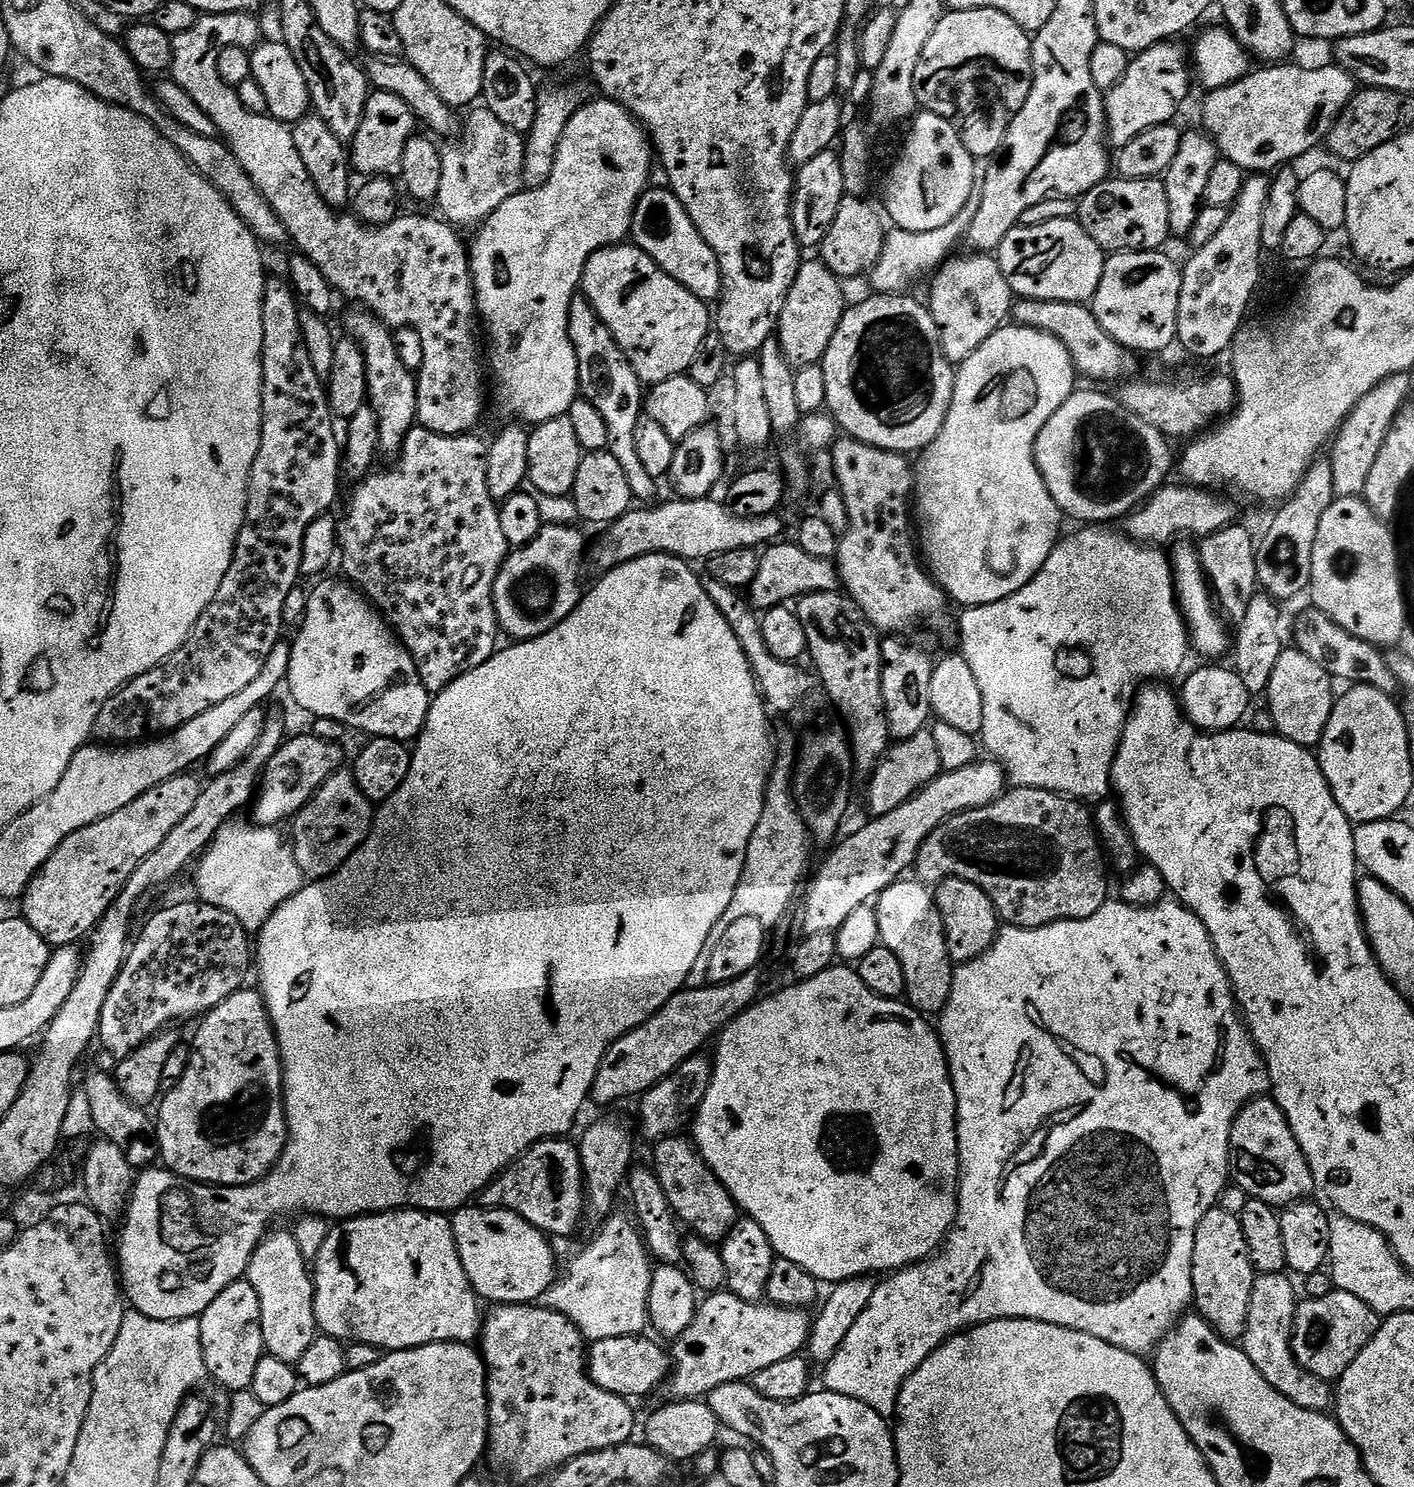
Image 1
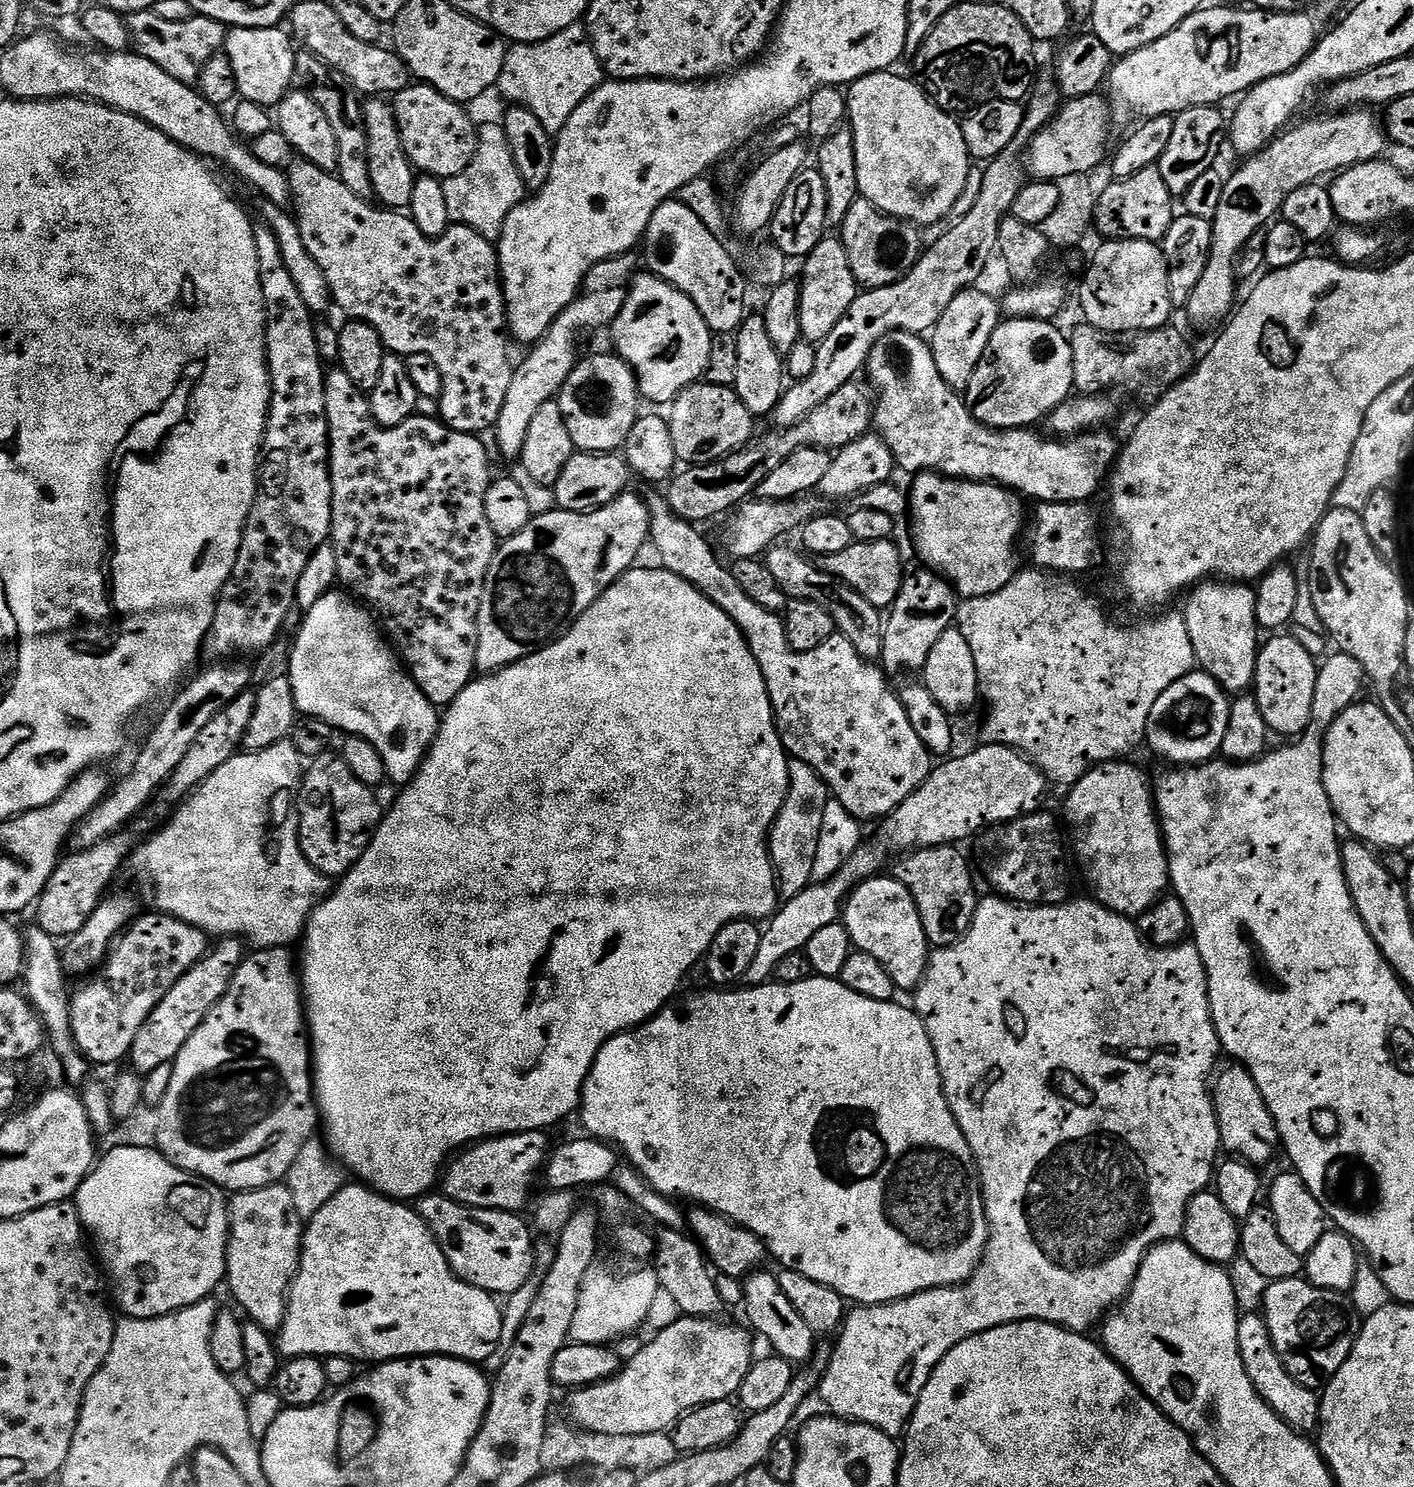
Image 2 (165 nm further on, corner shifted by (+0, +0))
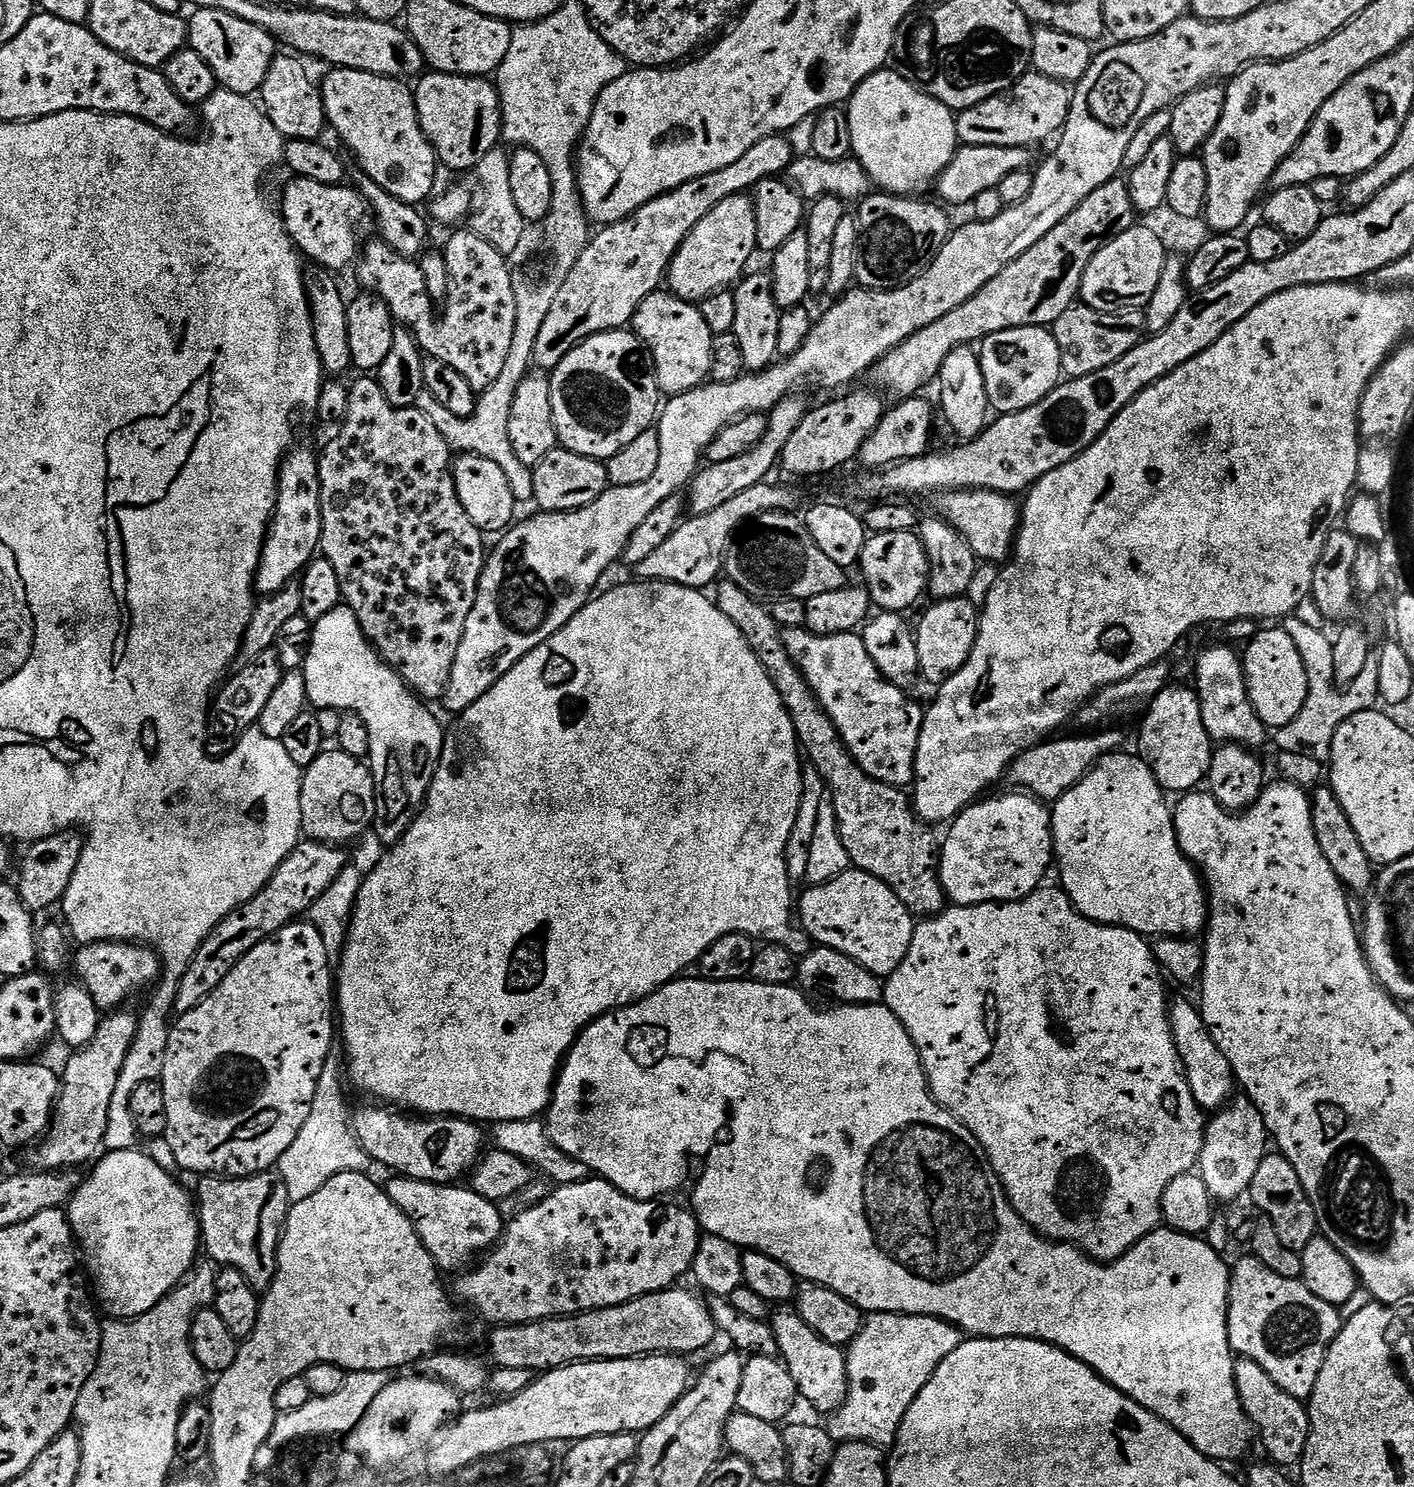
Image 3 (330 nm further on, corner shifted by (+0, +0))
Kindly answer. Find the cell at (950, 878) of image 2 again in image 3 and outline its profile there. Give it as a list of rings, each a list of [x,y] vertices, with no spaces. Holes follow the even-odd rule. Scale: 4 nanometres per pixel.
[[[721,579],[714,591],[716,608],[722,610],[734,626],[738,626],[750,650],[754,650],[758,662],[762,662],[762,670],[766,670],[770,682],[774,682],[774,690],[778,690],[778,698],[782,698],[794,722],[796,739],[803,755],[812,759],[809,760],[811,767],[822,774],[825,789],[832,793],[838,834],[846,846],[851,867],[886,882],[886,886],[902,898],[913,917],[927,918],[944,911],[946,897],[939,880],[941,845],[938,836],[936,838],[932,833],[935,831],[917,816],[909,793],[903,787],[870,778],[870,774],[858,766],[841,740],[830,714],[826,714],[822,702],[818,702],[814,690],[810,688],[810,682],[806,682],[802,670],[798,670],[794,658],[790,658],[781,626],[774,622],[771,611],[730,579]]]

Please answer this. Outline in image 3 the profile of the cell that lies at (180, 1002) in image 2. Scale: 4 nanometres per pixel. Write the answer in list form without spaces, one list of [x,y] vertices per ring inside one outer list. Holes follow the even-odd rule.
[[[305,839],[296,845],[295,850],[278,866],[269,882],[250,902],[234,911],[221,922],[202,942],[194,954],[190,966],[179,976],[180,985],[176,995],[175,1011],[183,1014],[194,1010],[230,974],[230,970],[258,942],[270,938],[287,924],[303,917],[308,909],[330,890],[330,886],[349,867],[350,860],[343,847],[335,844],[319,844],[316,840]]]

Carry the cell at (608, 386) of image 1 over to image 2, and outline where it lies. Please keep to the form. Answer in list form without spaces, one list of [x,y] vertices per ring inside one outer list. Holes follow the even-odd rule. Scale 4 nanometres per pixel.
[[[649,495],[646,503],[650,514],[648,535],[651,547],[656,547],[659,567],[670,574],[678,574],[678,578],[690,582],[690,586],[710,598],[710,602],[714,602],[714,606],[718,606],[718,610],[722,610],[746,638],[750,654],[754,654],[754,662],[758,662],[758,670],[762,670],[776,719],[776,729],[789,757],[806,762],[806,766],[814,766],[814,770],[818,770],[826,782],[829,793],[859,822],[883,821],[895,808],[902,806],[902,802],[906,802],[906,798],[910,798],[910,794],[914,794],[914,790],[918,790],[932,773],[934,757],[926,750],[926,746],[922,746],[914,726],[910,726],[910,718],[906,718],[906,710],[897,689],[888,685],[889,677],[883,667],[862,658],[862,654],[854,650],[850,638],[839,634],[826,638],[822,646],[809,652],[794,650],[788,645],[783,619],[777,613],[758,606],[754,598],[745,594],[742,586],[738,586],[731,567],[716,557],[714,544],[712,549],[711,542],[696,529],[699,527],[693,521],[683,520],[674,514],[667,495]]]

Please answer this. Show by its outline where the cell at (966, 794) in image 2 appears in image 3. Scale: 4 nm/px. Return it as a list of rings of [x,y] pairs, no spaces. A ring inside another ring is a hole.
[[[1112,728],[1105,732],[1096,731],[1100,730],[1089,731],[1092,732],[1089,736],[1061,735],[1059,738],[1048,738],[1035,744],[1033,748],[1027,748],[1008,767],[1006,780],[1013,784],[1013,789],[1023,790],[1043,802],[1054,802],[1062,798],[1062,794],[1073,788],[1094,765],[1099,764],[1105,756],[1113,755],[1119,749],[1116,747],[1124,740],[1123,734]],[[1060,738],[1061,740],[1056,740]]]

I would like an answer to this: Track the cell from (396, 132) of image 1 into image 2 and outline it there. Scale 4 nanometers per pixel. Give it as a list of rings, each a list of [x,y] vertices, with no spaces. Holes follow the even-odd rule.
[[[409,83],[408,87],[391,97],[392,113],[402,138],[408,159],[421,173],[443,182],[462,174],[474,161],[478,148],[477,121],[472,121],[469,109],[456,100],[446,98],[428,84]]]

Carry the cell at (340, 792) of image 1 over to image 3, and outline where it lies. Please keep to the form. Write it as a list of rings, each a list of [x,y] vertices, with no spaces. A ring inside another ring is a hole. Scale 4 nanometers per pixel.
[[[325,750],[318,758],[314,758],[311,766],[303,769],[303,774],[300,826],[307,839],[316,840],[319,844],[348,846],[351,840],[358,839],[364,831],[372,828],[372,819],[376,816],[376,787],[371,767],[364,760],[354,758],[339,750]]]

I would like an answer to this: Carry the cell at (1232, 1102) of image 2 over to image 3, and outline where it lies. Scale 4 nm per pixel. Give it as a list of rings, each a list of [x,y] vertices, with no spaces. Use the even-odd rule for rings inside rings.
[[[1184,996],[1171,997],[1168,1006],[1168,1021],[1174,1034],[1174,1046],[1178,1050],[1178,1058],[1184,1067],[1186,1082],[1190,1086],[1190,1094],[1194,1094],[1196,1105],[1202,1110],[1219,1110],[1233,1099],[1238,1085],[1232,1072],[1230,1062],[1226,1062],[1226,1054],[1218,1050],[1214,1038],[1210,1038],[1210,1030],[1202,1018],[1199,1007],[1192,1004]]]

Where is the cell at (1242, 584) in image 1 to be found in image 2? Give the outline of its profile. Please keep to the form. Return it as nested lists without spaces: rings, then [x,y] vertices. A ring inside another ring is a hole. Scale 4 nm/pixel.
[[[1209,578],[1195,585],[1187,593],[1186,599],[1188,601],[1182,605],[1182,611],[1186,618],[1190,643],[1194,645],[1197,665],[1213,676],[1226,693],[1247,693],[1253,687],[1256,678],[1256,654],[1262,644],[1262,629],[1257,624],[1255,616],[1255,591],[1244,582],[1217,582]]]

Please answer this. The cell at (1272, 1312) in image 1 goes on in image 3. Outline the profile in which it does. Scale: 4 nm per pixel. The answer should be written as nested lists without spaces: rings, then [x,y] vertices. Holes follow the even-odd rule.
[[[1237,1359],[1234,1386],[1238,1386],[1238,1398],[1252,1423],[1255,1435],[1268,1451],[1267,1459],[1285,1470],[1291,1469],[1291,1464],[1292,1467],[1299,1465],[1310,1434],[1307,1403],[1294,1398],[1294,1394],[1286,1394],[1286,1390],[1282,1390],[1282,1386],[1278,1386],[1278,1382],[1274,1382],[1274,1378],[1270,1378],[1270,1374],[1266,1374],[1266,1370],[1262,1370],[1262,1366],[1253,1360]]]

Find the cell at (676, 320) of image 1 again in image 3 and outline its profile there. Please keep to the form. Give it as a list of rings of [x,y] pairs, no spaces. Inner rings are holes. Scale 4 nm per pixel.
[[[657,290],[638,306],[631,327],[652,357],[661,393],[677,396],[701,387],[709,379],[710,342],[714,334],[695,303],[680,300],[667,290]]]

